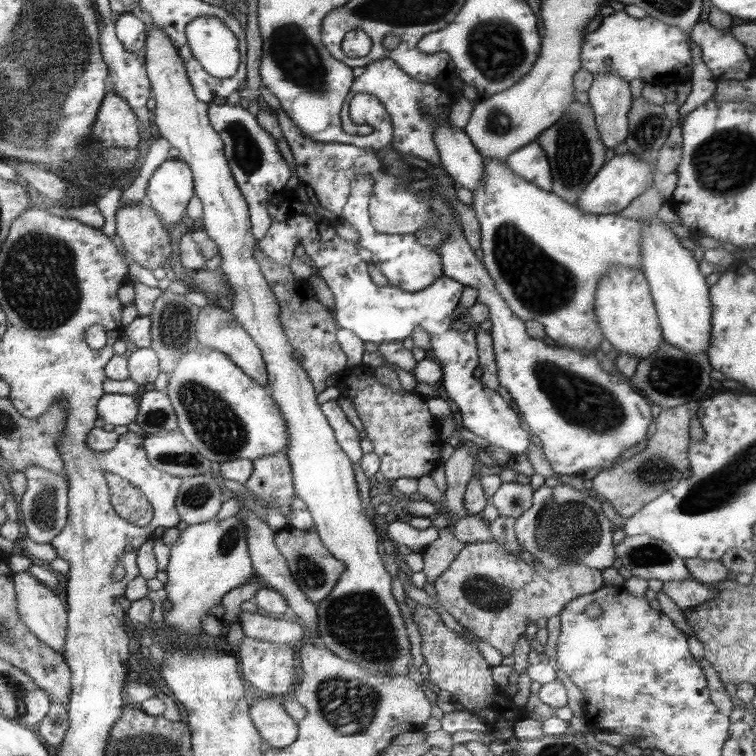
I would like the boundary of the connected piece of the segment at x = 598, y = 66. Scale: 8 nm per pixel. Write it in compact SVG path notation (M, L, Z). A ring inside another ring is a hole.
M613 12L601 20L601 26L587 34L583 40L583 70L599 74L605 70L605 60L611 60L611 70L619 76L633 80L641 78L643 84L657 84L671 88L681 80L689 80L693 74L693 58L687 44L687 36L679 28L657 22L655 18L629 18L627 12Z

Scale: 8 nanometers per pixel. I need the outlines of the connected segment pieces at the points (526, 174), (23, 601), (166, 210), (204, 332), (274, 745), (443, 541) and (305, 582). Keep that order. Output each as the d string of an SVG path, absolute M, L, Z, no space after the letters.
M531 142L525 148L519 148L511 156L507 156L505 162L523 180L539 186L541 190L547 190L547 192L553 190L553 178L549 172L551 164L547 164L547 156L537 142Z
M17 572L15 574L15 584L17 584L17 594L19 594L19 612L25 620L25 624L51 648L59 650L61 654L65 652L67 644L67 634L69 634L69 612L65 608L65 602L47 586L43 586L31 572Z
M179 158L167 160L149 182L149 200L165 224L177 228L185 216L191 198L197 196L195 172L191 164Z
M217 304L203 308L197 330L199 330L199 342L203 346L209 346L209 348L215 348L219 352L229 354L231 360L235 360L235 364L239 364L239 368L243 368L253 380L257 380L265 388L269 386L271 376L269 376L267 360L263 356L263 348L259 348L259 344L253 340L253 336L247 332L247 328L243 328L243 324L239 324L237 316L231 310L227 312L223 308L219 308Z
M261 700L251 706L255 726L263 734L263 740L271 746L271 750L285 750L291 748L301 734L301 724L295 722L285 706L283 700Z
M441 528L439 538L421 552L427 584L435 584L435 580L447 572L447 568L453 564L463 548L463 542L459 542L449 528Z
M283 530L277 532L275 542L279 546L279 550L283 552L283 556L289 560L293 578L299 582L299 586L303 588L303 592L307 594L307 598L311 598L311 602L321 604L323 600L327 600L331 596L331 592L335 592L335 586L339 584L339 580L343 578L343 574L347 572L347 564L343 560L339 560L325 544L323 538L319 536L319 530Z

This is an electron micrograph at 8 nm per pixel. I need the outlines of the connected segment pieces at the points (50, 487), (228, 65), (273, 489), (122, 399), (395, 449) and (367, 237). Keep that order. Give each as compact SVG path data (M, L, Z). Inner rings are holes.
M31 466L25 472L29 480L27 494L19 500L19 516L25 524L25 534L35 544L51 544L57 540L57 536L63 534L63 530L69 524L69 512L71 512L71 482L63 480L57 474L51 474L39 466Z
M199 16L185 32L195 60L215 78L233 78L243 70L241 42L221 18Z
M287 452L275 456L265 456L255 460L255 474L247 488L257 496L267 500L273 508L281 508L285 516L291 514L291 502L297 498L293 468Z
M105 394L99 402L99 418L105 424L129 426L139 420L139 398L127 394Z
M341 376L337 384L343 398L349 398L357 408L357 414L367 432L367 440L379 456L379 474L383 480L413 478L419 480L423 474L435 468L437 462L437 426L435 418L427 412L427 406L415 392L395 392L389 386L381 386L377 376Z
M359 174L353 180L351 198L347 200L343 220L347 220L349 224L355 226L355 230L359 230L357 242L359 242L361 250L373 252L373 264L389 280L389 284L395 284L395 288L407 290L407 292L419 292L419 290L429 288L435 280L439 280L443 276L443 262L441 262L437 250L427 244L421 244L415 234L383 236L373 224L373 192L375 192L375 178L371 174Z

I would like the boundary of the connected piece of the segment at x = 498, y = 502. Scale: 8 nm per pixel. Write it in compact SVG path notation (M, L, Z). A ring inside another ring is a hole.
M501 484L491 498L491 504L499 516L519 518L525 510L531 508L533 492L535 490L531 490L529 484Z

